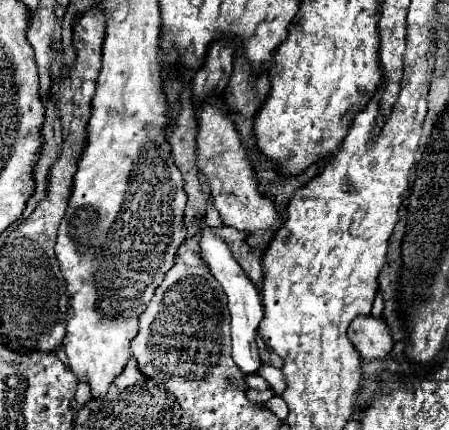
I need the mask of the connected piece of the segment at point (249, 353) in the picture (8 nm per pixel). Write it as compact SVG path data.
M200 216L196 220L200 226L200 256L206 262L206 266L210 268L212 276L220 282L220 286L224 288L226 298L228 298L228 310L232 316L232 358L246 374L254 374L262 366L262 360L258 356L258 346L254 340L256 328L264 318L262 296L256 290L256 286L252 284L252 280L246 276L242 266L236 262L236 258L232 256L230 246L222 238L218 238L210 226L206 226L204 216Z

